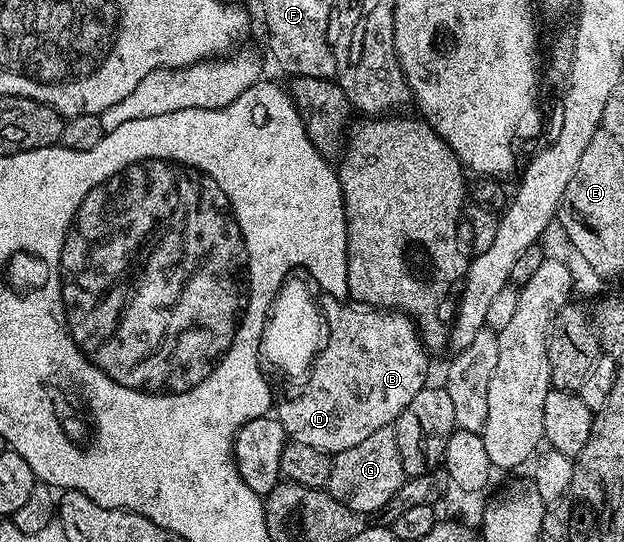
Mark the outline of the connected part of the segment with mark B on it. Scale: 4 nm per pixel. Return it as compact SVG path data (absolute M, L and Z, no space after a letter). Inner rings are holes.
M328 299L327 306L324 305L326 323L333 326L333 340L329 352L321 356L321 363L313 362L311 368L314 370L327 370L327 374L343 374L343 370L351 370L351 366L367 366L367 398L371 398L371 414L367 414L367 430L375 432L377 428L394 423L401 411L408 406L413 396L423 390L427 380L428 353L418 334L418 327L412 319L402 311L386 311L382 308L369 308L360 310L354 305L345 306L342 309L336 303L336 299Z

